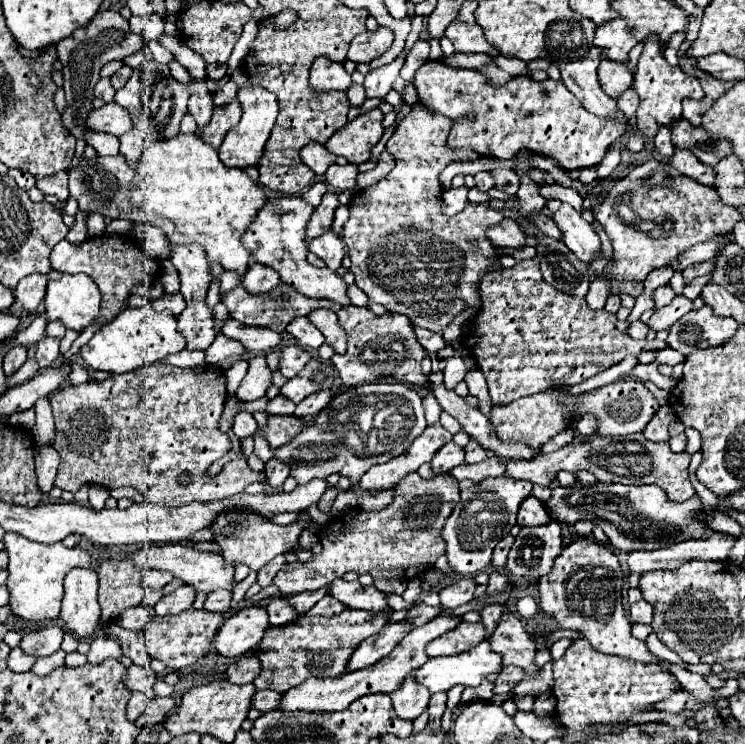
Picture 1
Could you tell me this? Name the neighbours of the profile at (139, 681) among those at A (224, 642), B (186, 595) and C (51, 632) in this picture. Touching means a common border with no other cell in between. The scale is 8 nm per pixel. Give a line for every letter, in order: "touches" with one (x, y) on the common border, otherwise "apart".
A: apart
B: apart
C: apart

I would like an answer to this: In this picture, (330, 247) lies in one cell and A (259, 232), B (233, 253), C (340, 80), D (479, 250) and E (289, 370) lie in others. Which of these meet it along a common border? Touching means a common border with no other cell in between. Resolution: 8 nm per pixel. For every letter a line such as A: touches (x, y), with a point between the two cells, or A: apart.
A: touches (331, 269)
B: apart
C: apart
D: touches (344, 244)
E: apart

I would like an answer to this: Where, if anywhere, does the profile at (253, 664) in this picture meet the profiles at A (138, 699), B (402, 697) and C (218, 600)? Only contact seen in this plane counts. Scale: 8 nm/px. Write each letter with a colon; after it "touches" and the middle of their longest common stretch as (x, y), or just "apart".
A: apart
B: apart
C: apart

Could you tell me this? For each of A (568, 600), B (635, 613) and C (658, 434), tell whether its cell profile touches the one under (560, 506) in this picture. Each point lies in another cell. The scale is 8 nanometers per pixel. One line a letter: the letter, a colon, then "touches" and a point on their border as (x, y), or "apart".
A: touches (613, 548)
B: apart
C: apart

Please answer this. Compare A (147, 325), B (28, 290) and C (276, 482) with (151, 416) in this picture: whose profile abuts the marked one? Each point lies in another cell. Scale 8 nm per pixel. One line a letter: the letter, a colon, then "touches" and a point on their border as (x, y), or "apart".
A: touches (135, 369)
B: apart
C: touches (266, 476)

